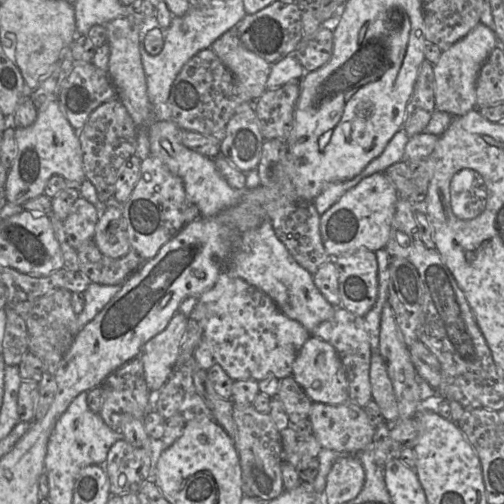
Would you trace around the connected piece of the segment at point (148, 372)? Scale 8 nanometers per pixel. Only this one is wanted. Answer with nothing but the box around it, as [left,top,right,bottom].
[139,312,187,394]

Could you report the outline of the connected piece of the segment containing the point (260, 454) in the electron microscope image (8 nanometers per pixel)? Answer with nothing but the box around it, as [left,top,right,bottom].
[233,405,283,502]

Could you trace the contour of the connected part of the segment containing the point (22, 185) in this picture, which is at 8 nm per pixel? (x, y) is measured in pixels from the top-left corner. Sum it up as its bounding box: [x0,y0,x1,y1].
[5,101,86,205]

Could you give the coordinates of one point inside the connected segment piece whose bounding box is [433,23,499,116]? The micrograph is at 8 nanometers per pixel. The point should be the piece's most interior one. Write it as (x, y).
(455, 73)

